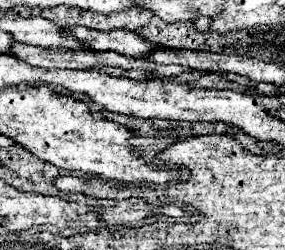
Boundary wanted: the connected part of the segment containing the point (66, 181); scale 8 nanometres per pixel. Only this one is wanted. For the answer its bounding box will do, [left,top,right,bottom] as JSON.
[53,177,85,195]

